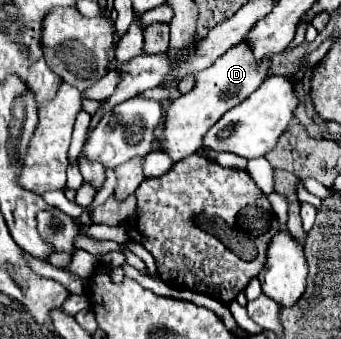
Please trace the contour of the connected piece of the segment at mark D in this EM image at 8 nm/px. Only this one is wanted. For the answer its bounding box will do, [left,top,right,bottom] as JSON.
[160,43,270,163]

